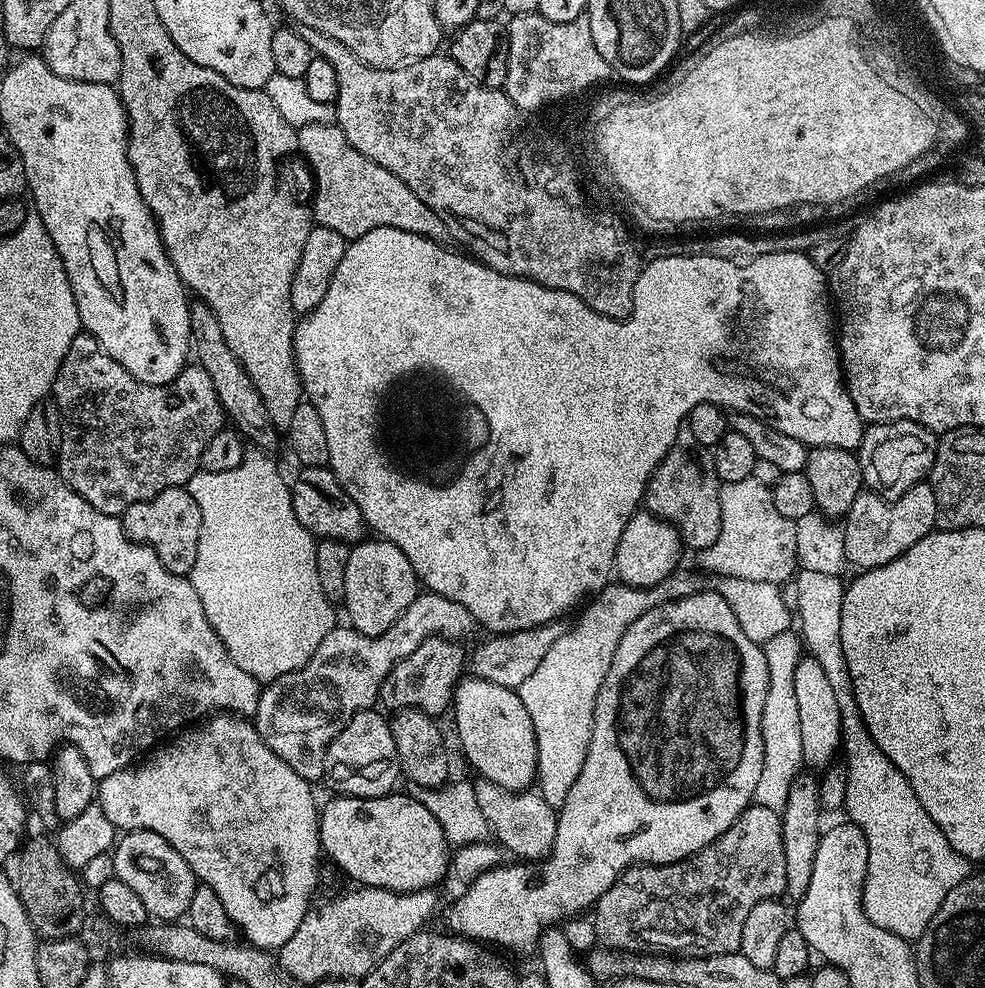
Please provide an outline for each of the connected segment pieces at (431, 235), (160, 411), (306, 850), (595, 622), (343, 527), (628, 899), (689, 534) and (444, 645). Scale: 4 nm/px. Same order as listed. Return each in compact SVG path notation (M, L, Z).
M335 122L302 126L296 134L296 147L312 170L314 220L319 227L338 230L348 242L362 234L370 234L370 230L393 228L424 236L437 244L449 243L446 222L442 222L442 218L402 182L402 178L354 150Z
M83 330L70 342L70 350L66 350L66 358L62 358L62 366L54 378L50 396L56 401L62 424L58 475L66 482L66 486L70 486L70 490L74 490L82 498L86 498L86 502L90 502L90 506L94 506L94 510L117 518L123 517L124 511L130 506L134 506L134 502L146 502L150 498L162 494L162 490L167 488L185 487L191 476L196 475L200 468L202 452L207 444L226 424L224 407L218 402L218 390L214 390L214 382L210 382L210 374L206 374L202 365L197 362L189 363L168 384L147 384L134 378L134 374L130 374L121 364L114 362L114 358L107 356L98 346L96 339Z
M212 714L203 722L173 735L171 739L161 743L155 750L149 751L139 762L133 762L128 767L103 777L98 784L98 805L117 830L135 832L137 828L141 828L166 838L166 842L170 842L170 846L174 846L174 850L178 850L178 854L182 854L182 858L186 858L186 862L192 867L193 872L198 874L199 879L212 887L214 894L218 894L218 898L222 898L222 906L226 906L226 914L230 914L239 935L255 948L278 950L283 944L290 942L294 930L298 930L298 926L302 926L302 918L314 904L312 895L316 892L316 875L320 872L322 849L320 846L320 814L312 788L310 781L302 778L302 774L290 770L290 766L286 766L286 762L282 762L282 758L278 758L278 754L274 754L274 750L270 750L270 746L266 746L266 742L262 742L256 725L251 719L235 714Z
M670 575L649 588L608 583L591 599L582 620L573 628L569 627L558 642L550 646L538 670L522 682L518 691L522 706L526 706L530 713L530 722L534 722L534 738L538 746L535 787L547 804L564 804L570 786L574 786L578 774L582 774L582 762L586 762L586 750L590 750L590 734L594 730L598 690L602 690L602 682L606 682L606 670L610 670L610 662L614 662L614 650L618 650L622 634L626 634L626 630L630 630L630 626L634 626L634 622L651 608L697 591L698 584L680 575Z
M325 466L322 468L301 467L300 473L296 476L296 481L291 481L292 505L294 514L298 522L314 538L320 540L340 540L349 546L365 539L366 525L358 506L354 506L354 498L342 490L336 475L332 473L331 468Z
M753 803L751 806L745 808L744 813L720 835L714 842L710 842L710 846L706 846L702 850L698 850L692 856L687 856L685 860L679 860L678 862L670 862L669 864L636 864L633 868L628 868L617 878L614 882L614 886L610 886L610 890L606 890L606 894L602 894L602 898L594 906L594 913L591 917L593 926L596 928L596 939L605 948L612 949L613 952L621 954L683 954L685 956L713 956L714 954L726 954L727 952L740 951L740 943L742 942L742 926L746 922L746 918L750 914L750 910L754 910L754 906L758 906L758 902L763 900L775 900L783 897L787 890L786 882L786 857L783 854L783 826L781 824L781 813L770 810L766 806L762 806L758 803Z
M685 426L678 430L666 458L653 470L642 504L652 515L671 525L687 547L689 544L693 550L709 548L718 542L718 530L722 530L720 486L711 451L703 448Z
M431 636L422 642L422 646L418 646L418 650L414 650L414 654L410 654L406 658L402 658L392 668L392 673L388 675L386 681L386 700L393 704L393 709L417 708L428 713L429 716L439 717L440 712L447 713L450 705L454 700L456 685L462 679L462 673L466 668L466 652L463 652L461 645L454 640L445 640L442 636Z

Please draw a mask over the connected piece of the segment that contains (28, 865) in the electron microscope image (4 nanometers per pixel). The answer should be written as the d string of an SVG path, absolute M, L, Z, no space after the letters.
M40 836L27 837L17 849L15 854L2 865L4 875L13 882L15 890L23 908L27 910L27 916L31 920L32 928L37 937L44 940L60 940L63 937L77 935L84 918L84 898L79 882L74 878L75 873L65 865L58 848L50 838Z

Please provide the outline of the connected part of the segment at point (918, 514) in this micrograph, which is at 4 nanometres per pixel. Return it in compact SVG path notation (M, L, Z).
M921 482L894 501L884 500L871 490L858 493L844 515L842 527L847 561L868 571L900 557L915 542L935 529L937 499L929 483Z

